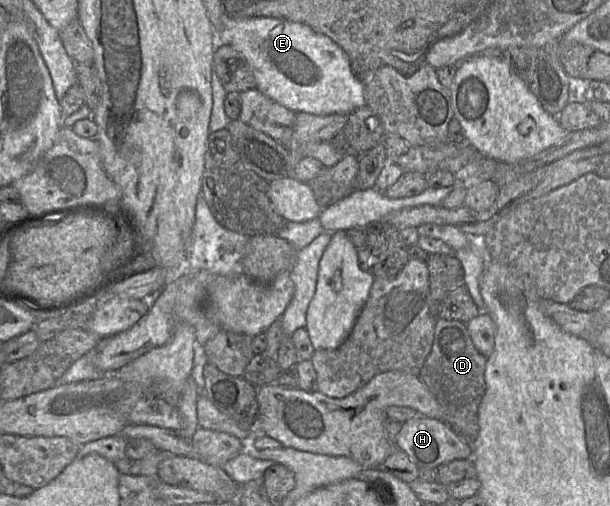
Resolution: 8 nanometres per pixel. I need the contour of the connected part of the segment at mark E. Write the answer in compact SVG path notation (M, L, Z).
M271 17L226 18L225 38L219 43L230 45L242 54L259 91L294 112L349 114L366 104L364 83L353 73L347 54L328 36L315 32L308 25Z

